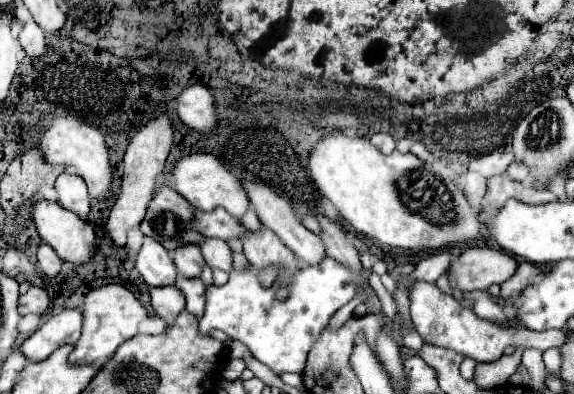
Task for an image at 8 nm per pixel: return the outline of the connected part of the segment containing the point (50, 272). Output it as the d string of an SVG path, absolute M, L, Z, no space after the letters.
M39 243L39 247L37 247L37 265L51 279L51 277L55 277L59 273L61 259L47 243Z

